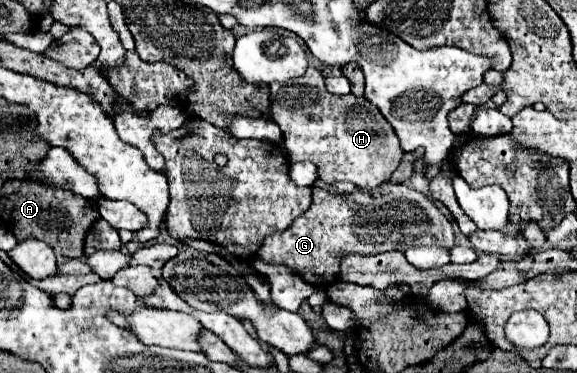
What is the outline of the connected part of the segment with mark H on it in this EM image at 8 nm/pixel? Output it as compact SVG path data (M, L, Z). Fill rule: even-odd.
M308 67L308 71L306 71L302 77L294 79L294 81L288 81L288 83L272 83L272 85L270 85L270 101L272 101L272 119L280 125L282 135L284 135L284 155L286 155L286 159L288 159L290 163L312 161L312 163L318 167L320 179L322 179L326 185L336 183L336 181L350 181L350 183L354 183L354 185L358 185L358 187L362 187L362 189L374 189L374 187L386 183L386 181L390 179L390 175L398 169L400 161L402 161L404 151L402 151L402 147L400 147L400 141L398 141L398 137L396 137L396 131L394 131L392 125L384 119L384 115L382 115L370 101L366 101L366 97L356 97L356 95L352 95L352 93L350 93L350 95L342 95L342 97L340 97L340 95L332 95L332 93L326 89L326 85L324 85L322 73L320 73L318 69L314 69L314 67Z

